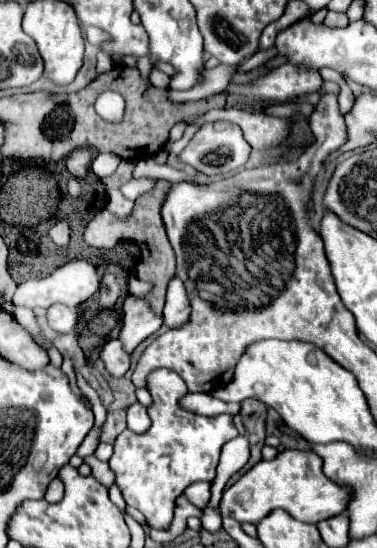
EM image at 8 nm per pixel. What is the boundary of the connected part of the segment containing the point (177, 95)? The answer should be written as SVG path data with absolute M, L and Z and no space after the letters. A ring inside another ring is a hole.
M248 55L246 59L242 59L242 61L236 63L236 65L218 65L218 67L214 67L214 69L206 69L206 73L204 73L204 83L196 85L196 87L190 89L190 91L173 91L169 89L168 98L173 102L181 103L206 99L208 95L220 93L250 57L252 57L252 55Z

